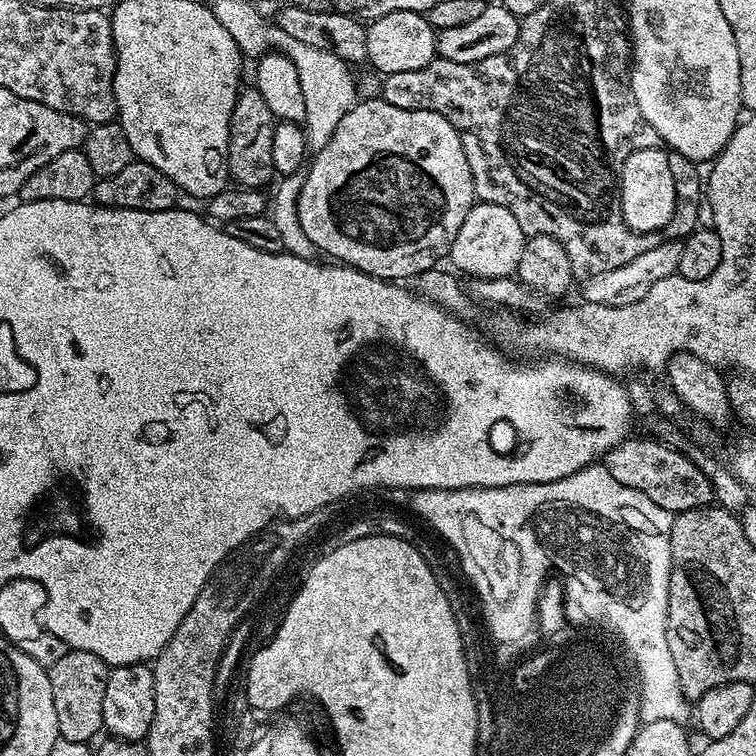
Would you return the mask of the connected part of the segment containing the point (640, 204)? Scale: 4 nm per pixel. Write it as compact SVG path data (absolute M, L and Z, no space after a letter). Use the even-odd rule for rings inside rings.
M657 146L634 151L623 163L620 173L620 209L625 224L635 232L657 233L672 221L676 209L676 187L668 158L669 153Z

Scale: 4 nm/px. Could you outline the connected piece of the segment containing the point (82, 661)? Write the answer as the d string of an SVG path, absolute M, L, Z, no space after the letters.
M69 650L59 662L54 662L54 666L48 669L50 694L54 694L54 714L58 714L60 739L88 744L101 735L104 726L102 697L106 695L109 671L109 665L104 664L98 654L90 654L86 650Z

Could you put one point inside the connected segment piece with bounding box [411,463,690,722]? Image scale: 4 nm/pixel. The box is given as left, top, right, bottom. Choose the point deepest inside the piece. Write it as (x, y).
(612, 545)

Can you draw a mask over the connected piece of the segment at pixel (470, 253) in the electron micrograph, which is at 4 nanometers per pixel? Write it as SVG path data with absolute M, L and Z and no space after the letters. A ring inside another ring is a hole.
M473 203L471 210L466 214L466 222L462 222L462 230L458 230L458 238L454 238L452 243L450 261L452 260L453 266L451 267L457 273L465 272L468 278L477 280L503 276L515 277L518 258L522 258L525 239L522 226L518 226L514 214L510 214L506 206Z

